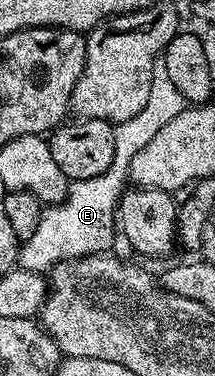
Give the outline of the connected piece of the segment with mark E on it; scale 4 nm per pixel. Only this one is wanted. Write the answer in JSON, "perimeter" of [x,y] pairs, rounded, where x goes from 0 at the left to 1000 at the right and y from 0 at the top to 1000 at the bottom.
{"perimeter":[[[744,146],[716,162],[707,231],[674,287],[656,287],[637,309],[535,335],[535,412],[516,444],[470,468],[330,484],[288,540],[223,545],[186,566],[172,617],[153,617],[153,628],[116,636],[88,657],[88,707],[112,718],[219,723],[270,697],[502,673],[544,620],[553,532],[581,505],[572,481],[586,487],[600,473],[591,449],[619,415],[637,415],[637,404],[656,404],[656,394],[674,394],[674,383],[693,383],[693,372],[712,372],[712,362],[730,362],[730,351],[749,351],[749,340],[767,340],[767,330],[786,330],[786,319],[856,287],[842,245],[795,221],[767,154]]]}

